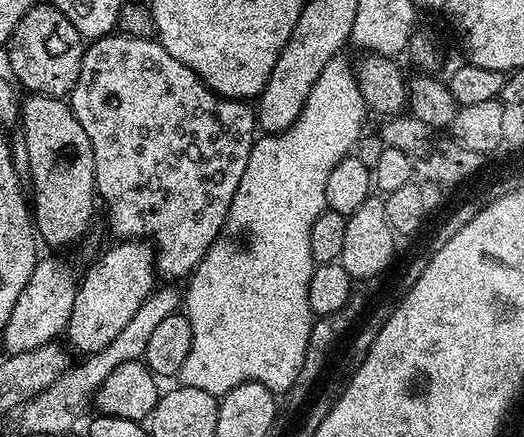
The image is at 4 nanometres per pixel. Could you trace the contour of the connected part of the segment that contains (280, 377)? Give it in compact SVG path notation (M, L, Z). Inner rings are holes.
M333 59L330 63L326 63L326 67L322 67L322 75L318 75L314 87L310 87L310 95L306 95L306 103L302 107L298 119L290 128L275 135L261 136L261 141L260 138L253 140L252 150L246 163L246 171L242 171L242 183L238 183L238 191L234 191L234 199L230 203L226 222L226 233L232 237L241 233L244 236L244 245L235 245L232 241L217 239L187 278L188 290L185 288L182 293L182 309L192 328L192 342L190 343L190 355L186 355L186 363L182 363L178 377L183 384L198 387L198 391L223 395L247 381L257 381L266 386L267 389L272 390L273 393L283 395L295 383L299 371L302 370L302 363L314 322L314 314L310 307L310 279L314 268L314 262L310 255L310 231L314 219L318 219L318 215L322 215L325 211L326 179L330 179L330 171L334 171L334 167L338 167L342 158L349 156L355 150L357 141L360 140L366 129L364 128L366 106L357 74L354 72L353 66L351 69L346 62L340 60Z

